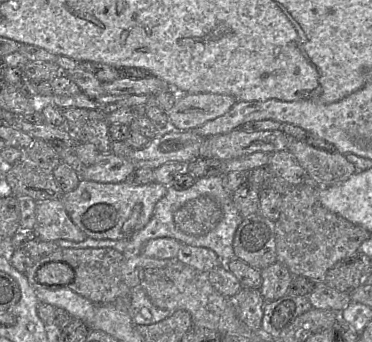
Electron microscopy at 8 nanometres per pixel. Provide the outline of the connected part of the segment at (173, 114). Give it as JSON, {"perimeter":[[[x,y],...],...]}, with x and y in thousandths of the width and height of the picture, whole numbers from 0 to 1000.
{"perimeter":[[[476,275],[468,310],[449,327],[454,365],[478,380],[524,377],[610,330],[632,298],[629,284],[605,275]]]}

